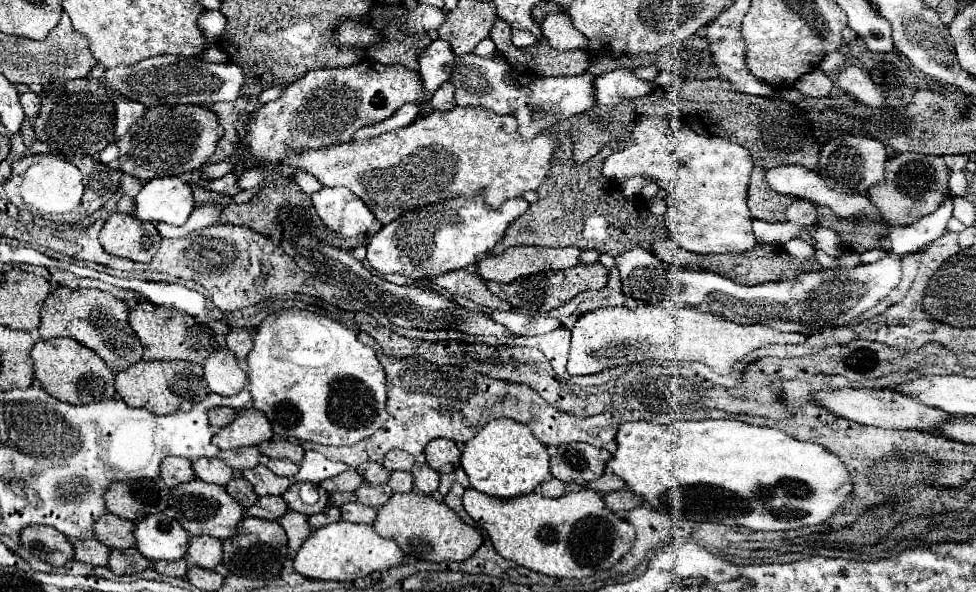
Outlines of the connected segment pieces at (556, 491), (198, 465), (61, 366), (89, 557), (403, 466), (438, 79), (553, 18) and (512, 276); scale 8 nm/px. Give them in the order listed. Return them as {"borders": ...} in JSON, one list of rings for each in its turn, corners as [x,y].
{"borders":[[[[551,479],[551,481],[545,481],[539,491],[541,491],[541,495],[545,495],[545,497],[563,497],[565,493],[571,491],[571,485],[563,483],[563,481],[559,481],[559,479]]],[[[201,457],[201,459],[195,459],[193,461],[193,467],[195,467],[195,475],[201,479],[201,481],[207,481],[207,483],[215,483],[215,485],[227,485],[231,479],[233,479],[233,475],[235,475],[235,471],[229,467],[229,465],[225,465],[221,459],[205,459],[205,457]]],[[[49,339],[35,343],[33,351],[33,365],[35,365],[35,379],[41,383],[45,391],[61,401],[83,405],[91,401],[103,401],[115,397],[113,385],[113,371],[105,365],[105,361],[93,353],[89,347],[81,345],[73,339]]],[[[89,539],[89,541],[75,541],[75,559],[81,563],[89,563],[89,565],[107,565],[109,561],[109,553],[111,549],[107,545],[103,545],[97,539]]],[[[389,451],[385,455],[385,461],[383,461],[383,467],[389,469],[389,471],[411,471],[411,467],[415,465],[415,457],[407,451]]],[[[435,39],[431,45],[427,45],[427,49],[419,55],[417,63],[419,63],[419,77],[423,81],[423,89],[425,89],[425,101],[429,103],[433,91],[445,83],[451,77],[453,71],[453,53],[447,41],[443,39]]],[[[567,13],[545,15],[545,19],[541,21],[541,33],[547,39],[547,43],[557,51],[587,49],[585,35],[573,27],[571,17]]],[[[511,247],[501,255],[489,255],[477,263],[477,275],[483,281],[511,283],[543,271],[561,271],[579,263],[577,247]]]]}

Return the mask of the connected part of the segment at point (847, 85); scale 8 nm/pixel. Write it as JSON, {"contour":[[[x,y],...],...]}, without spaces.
{"contour":[[[845,67],[837,71],[837,83],[839,87],[853,95],[859,103],[867,107],[883,107],[885,105],[885,89],[881,85],[875,85],[869,73],[857,69],[857,67]]]}

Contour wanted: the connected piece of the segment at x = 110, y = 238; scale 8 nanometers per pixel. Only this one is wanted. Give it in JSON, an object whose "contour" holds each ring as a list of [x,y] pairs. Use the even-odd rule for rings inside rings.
{"contour":[[[115,213],[107,219],[99,233],[101,247],[115,257],[149,263],[159,249],[161,237],[153,223]]]}

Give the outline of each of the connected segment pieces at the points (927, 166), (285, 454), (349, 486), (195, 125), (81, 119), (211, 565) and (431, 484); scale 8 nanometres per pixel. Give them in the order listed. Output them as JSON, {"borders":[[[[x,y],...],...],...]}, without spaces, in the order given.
{"borders":[[[[901,153],[887,161],[885,181],[869,189],[869,199],[879,207],[889,225],[911,225],[919,217],[933,213],[949,195],[949,169],[943,157]]],[[[267,441],[259,445],[259,451],[271,459],[289,459],[297,465],[305,455],[305,449],[297,441]]],[[[347,469],[341,475],[333,477],[333,479],[325,479],[323,483],[319,483],[319,487],[323,487],[327,493],[337,493],[337,491],[357,491],[363,485],[363,477],[355,471],[355,469]]],[[[157,105],[145,111],[145,115],[131,127],[131,131],[117,141],[121,151],[121,171],[129,173],[143,183],[155,177],[179,175],[199,169],[213,155],[219,137],[223,135],[221,125],[213,111],[203,105]]],[[[83,77],[83,79],[49,83],[43,87],[39,97],[41,97],[41,111],[35,117],[33,131],[37,141],[47,143],[53,153],[61,153],[65,157],[75,157],[75,155],[93,157],[115,141],[113,133],[115,107],[101,81]]],[[[199,535],[191,537],[189,551],[187,551],[187,563],[197,565],[203,569],[215,569],[223,559],[223,545],[219,539]]],[[[427,463],[415,465],[413,467],[413,477],[415,477],[415,489],[419,489],[425,495],[433,495],[439,487],[439,473],[435,473]]]]}

